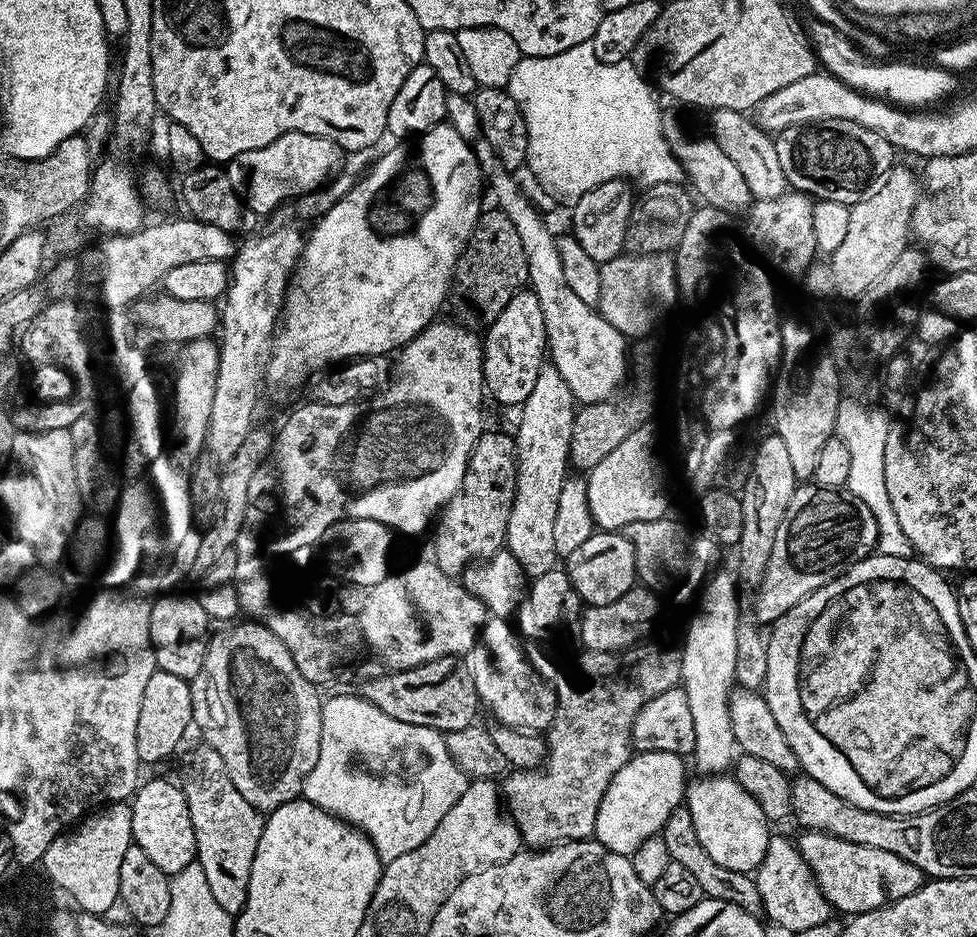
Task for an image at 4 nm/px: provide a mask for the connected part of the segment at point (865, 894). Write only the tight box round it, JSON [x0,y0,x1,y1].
[795,830,924,914]

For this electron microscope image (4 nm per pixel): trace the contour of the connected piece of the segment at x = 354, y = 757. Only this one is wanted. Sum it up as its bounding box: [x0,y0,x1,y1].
[303,694,470,862]

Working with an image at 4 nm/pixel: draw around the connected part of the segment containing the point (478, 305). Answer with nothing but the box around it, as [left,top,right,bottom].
[450,206,529,330]

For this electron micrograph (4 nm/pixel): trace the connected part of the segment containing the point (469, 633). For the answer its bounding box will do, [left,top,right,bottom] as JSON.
[358,559,490,671]

